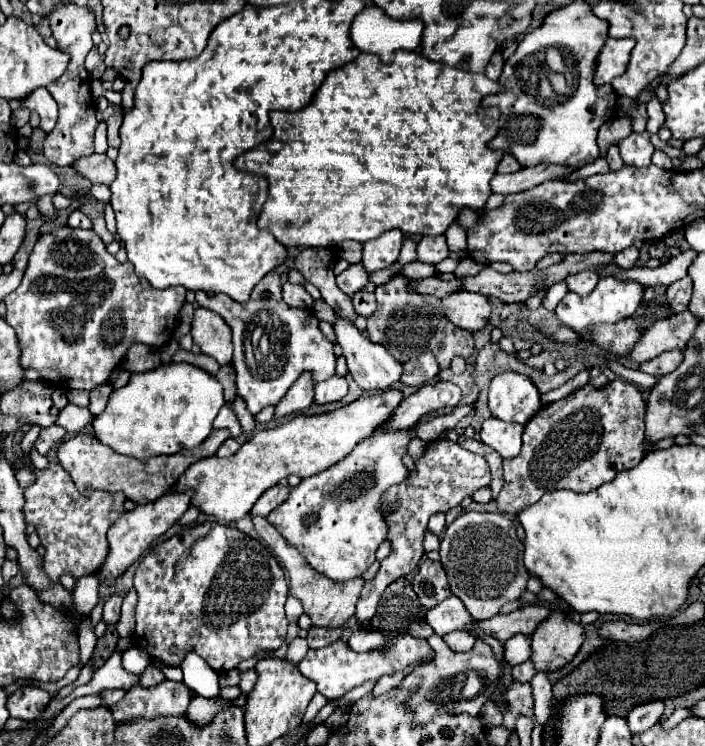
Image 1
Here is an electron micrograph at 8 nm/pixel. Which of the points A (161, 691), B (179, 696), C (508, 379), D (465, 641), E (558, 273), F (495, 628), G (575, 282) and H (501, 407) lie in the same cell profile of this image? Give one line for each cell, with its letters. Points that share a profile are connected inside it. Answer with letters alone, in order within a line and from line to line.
A B
C H
D
E
F
G

